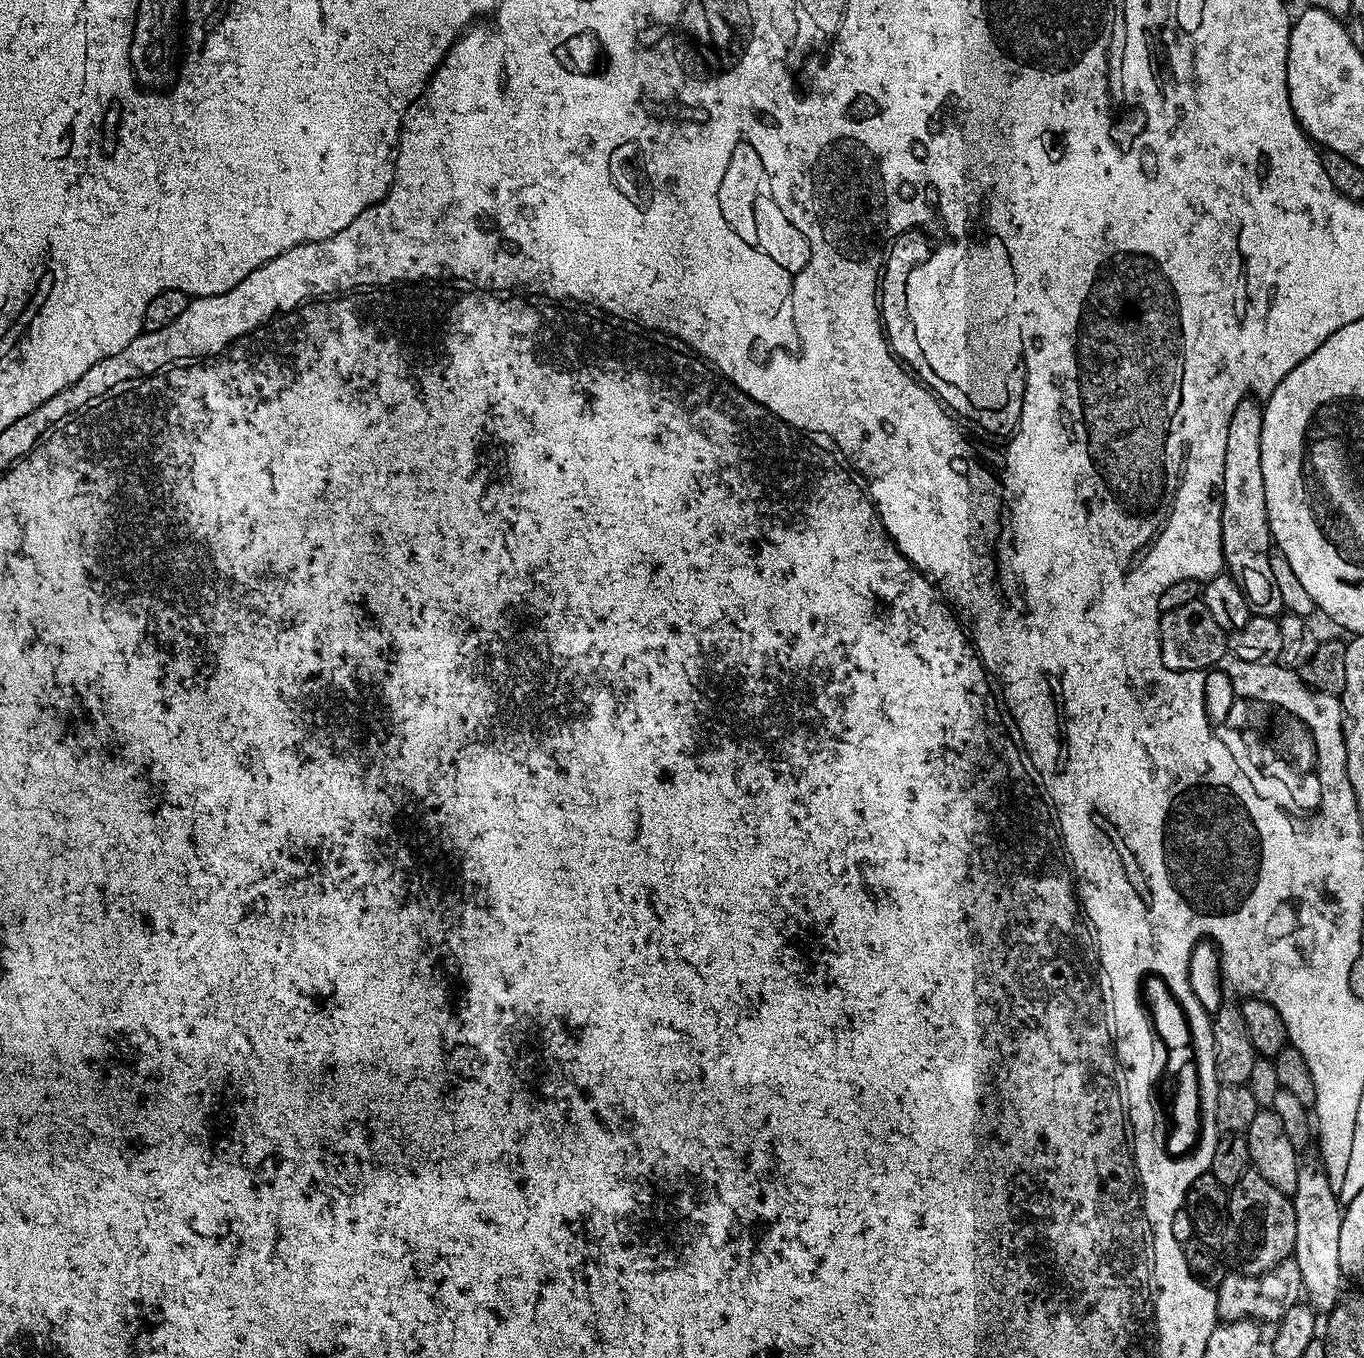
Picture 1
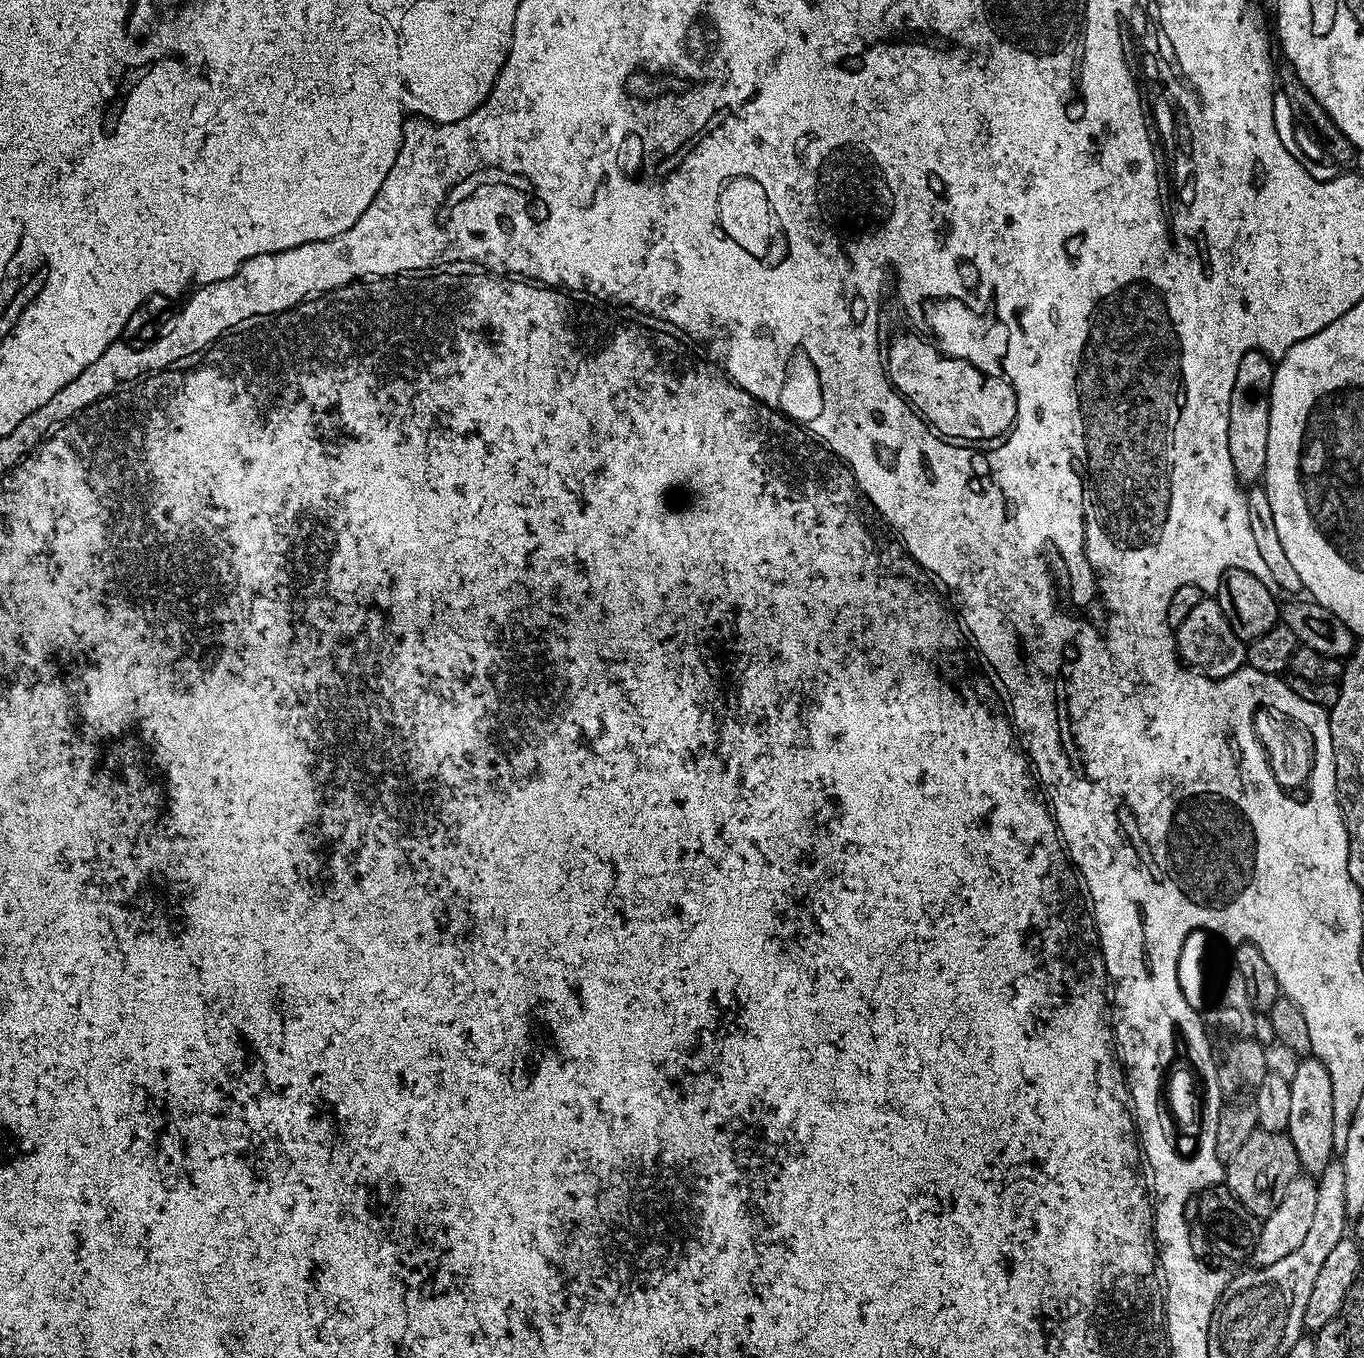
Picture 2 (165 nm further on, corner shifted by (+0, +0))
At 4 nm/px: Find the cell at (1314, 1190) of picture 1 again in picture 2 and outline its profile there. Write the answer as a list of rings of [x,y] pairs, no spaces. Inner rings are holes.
[[[1300,1058],[1292,1072],[1290,1086],[1290,1118],[1286,1135],[1294,1142],[1301,1169],[1319,1174],[1334,1160],[1334,1092],[1326,1066],[1315,1058]]]

